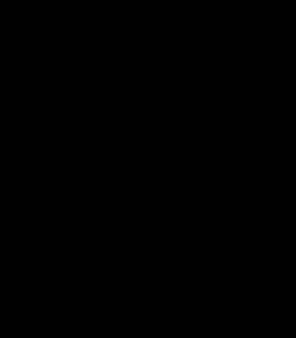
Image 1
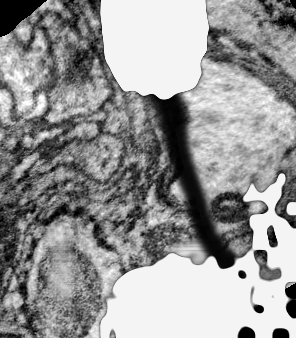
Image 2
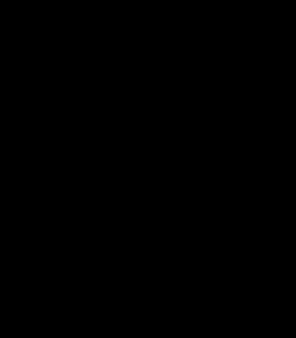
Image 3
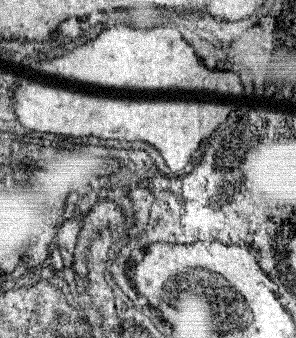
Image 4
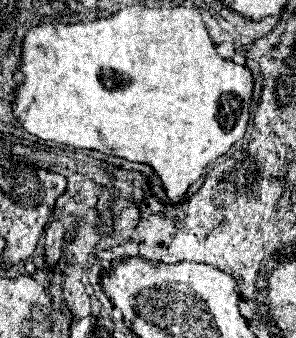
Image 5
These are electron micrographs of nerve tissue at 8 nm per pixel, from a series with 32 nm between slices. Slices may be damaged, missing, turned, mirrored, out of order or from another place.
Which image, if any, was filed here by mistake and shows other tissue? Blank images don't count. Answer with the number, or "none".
none

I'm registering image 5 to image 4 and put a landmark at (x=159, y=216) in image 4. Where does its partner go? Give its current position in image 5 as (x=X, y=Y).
(x=147, y=235)

